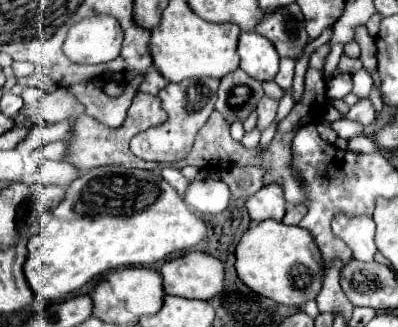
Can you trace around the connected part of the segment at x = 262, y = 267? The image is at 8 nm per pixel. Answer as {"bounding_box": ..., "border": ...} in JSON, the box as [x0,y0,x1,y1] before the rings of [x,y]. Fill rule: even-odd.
{"bounding_box":[236,219,324,307],"border":[[[272,219],[250,225],[242,235],[236,245],[236,273],[250,291],[288,307],[302,307],[306,301],[316,299],[324,279],[320,251],[312,235],[302,227],[284,225]]]}

